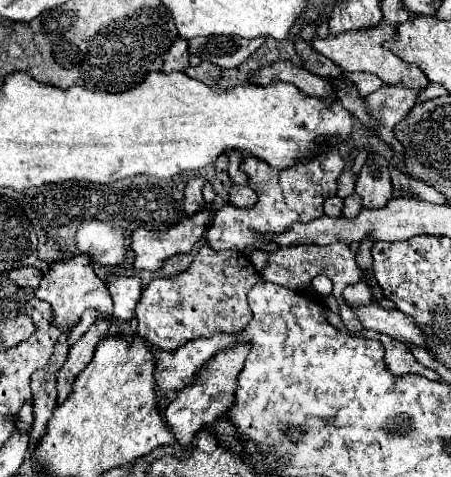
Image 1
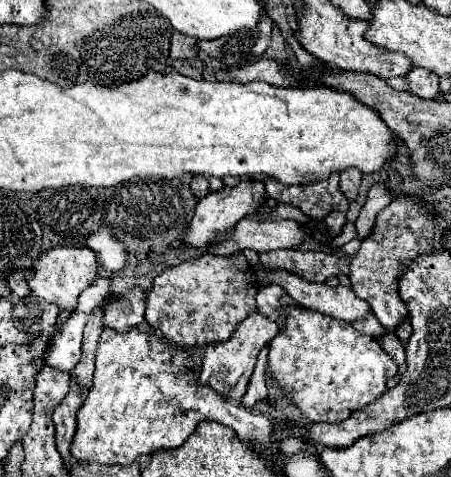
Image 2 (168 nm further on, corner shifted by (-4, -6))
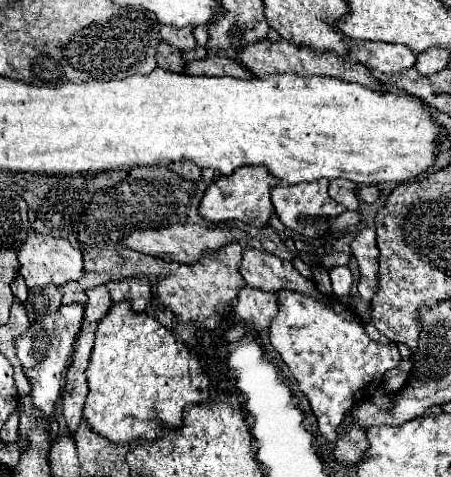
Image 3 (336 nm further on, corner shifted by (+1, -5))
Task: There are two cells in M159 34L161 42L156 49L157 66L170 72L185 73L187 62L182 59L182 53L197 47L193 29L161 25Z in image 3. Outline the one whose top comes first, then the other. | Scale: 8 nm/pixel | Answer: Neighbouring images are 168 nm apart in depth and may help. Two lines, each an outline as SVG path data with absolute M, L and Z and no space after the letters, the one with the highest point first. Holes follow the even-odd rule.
M161 25L159 34L161 34L161 41L174 46L181 53L188 52L197 47L191 27L176 28L174 26Z
M161 41L156 49L156 61L159 68L170 72L185 73L187 62L182 59L182 53L174 46Z

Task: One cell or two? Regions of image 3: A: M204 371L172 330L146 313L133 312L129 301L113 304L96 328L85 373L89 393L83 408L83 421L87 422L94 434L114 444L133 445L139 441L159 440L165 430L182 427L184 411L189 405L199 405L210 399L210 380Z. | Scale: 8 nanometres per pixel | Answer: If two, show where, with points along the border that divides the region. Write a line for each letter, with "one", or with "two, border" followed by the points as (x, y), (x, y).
A: one

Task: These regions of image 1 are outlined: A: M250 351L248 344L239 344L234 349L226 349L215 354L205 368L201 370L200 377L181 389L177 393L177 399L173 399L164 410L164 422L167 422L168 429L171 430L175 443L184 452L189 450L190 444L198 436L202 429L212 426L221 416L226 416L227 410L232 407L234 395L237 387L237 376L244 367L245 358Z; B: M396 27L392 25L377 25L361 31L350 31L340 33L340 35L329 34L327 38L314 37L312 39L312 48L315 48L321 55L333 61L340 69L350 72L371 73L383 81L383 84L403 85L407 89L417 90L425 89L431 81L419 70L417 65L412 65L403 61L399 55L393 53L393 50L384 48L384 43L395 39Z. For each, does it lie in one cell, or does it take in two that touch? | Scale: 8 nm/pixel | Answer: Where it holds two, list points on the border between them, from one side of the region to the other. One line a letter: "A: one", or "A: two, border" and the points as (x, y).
A: one
B: one

